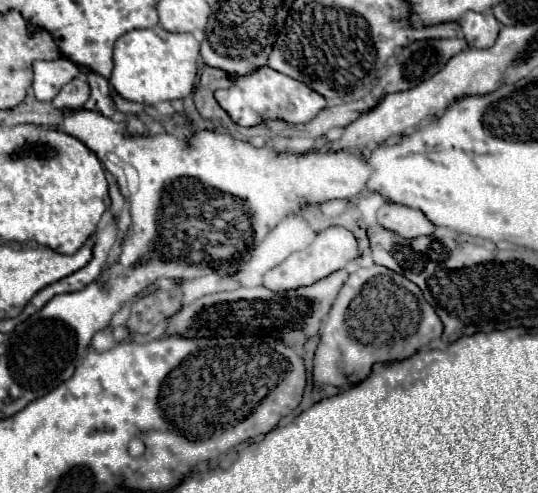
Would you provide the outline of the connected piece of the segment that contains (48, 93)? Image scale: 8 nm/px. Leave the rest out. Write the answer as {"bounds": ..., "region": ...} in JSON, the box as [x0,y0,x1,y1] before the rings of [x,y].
{"bounds":[32,57,80,101],"region":[[[64,57],[54,61],[36,61],[32,69],[34,69],[32,89],[38,101],[52,101],[62,89],[62,85],[80,75],[78,65]]]}

